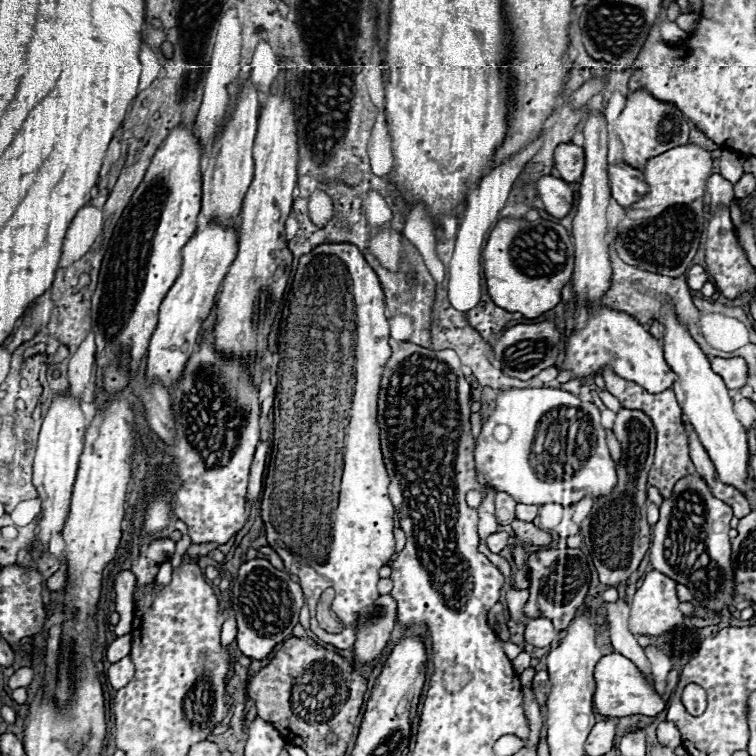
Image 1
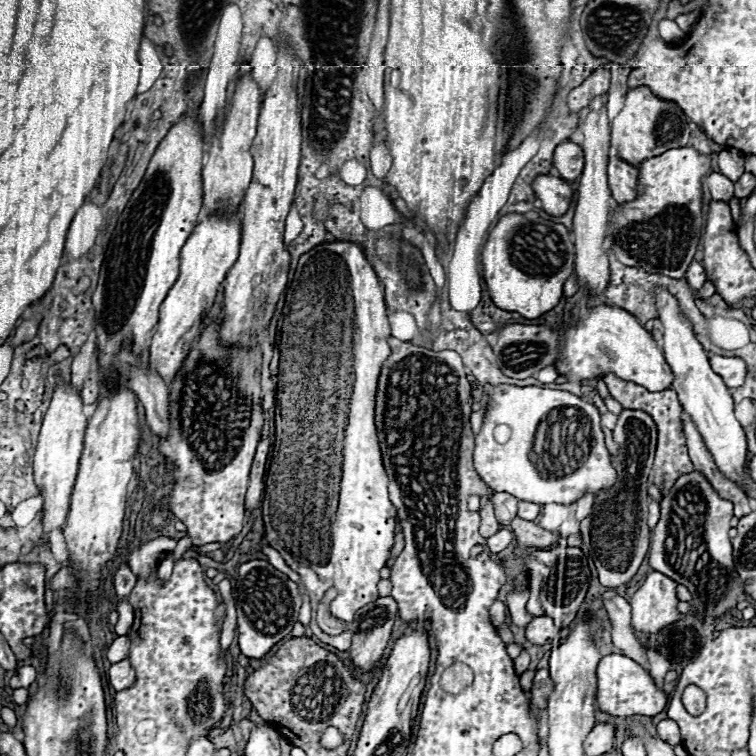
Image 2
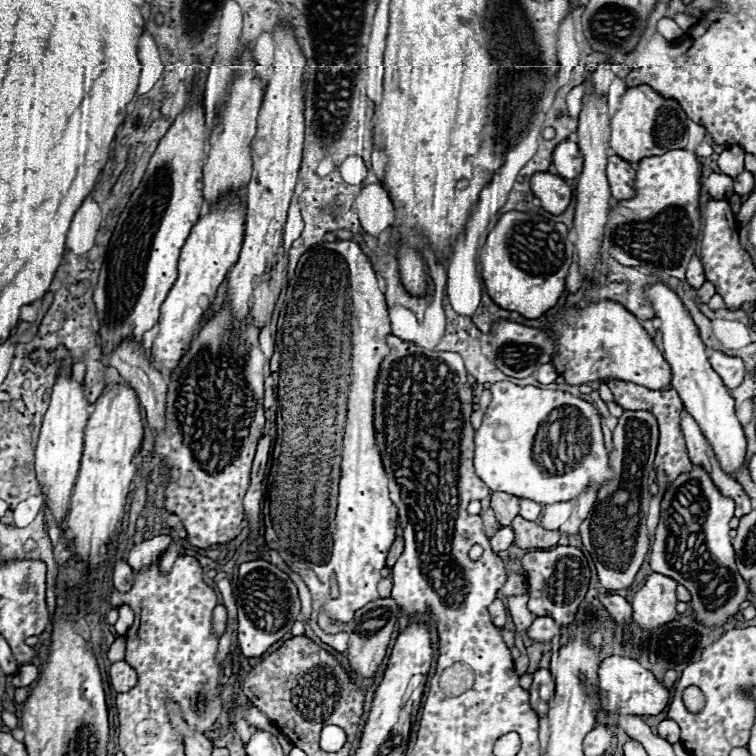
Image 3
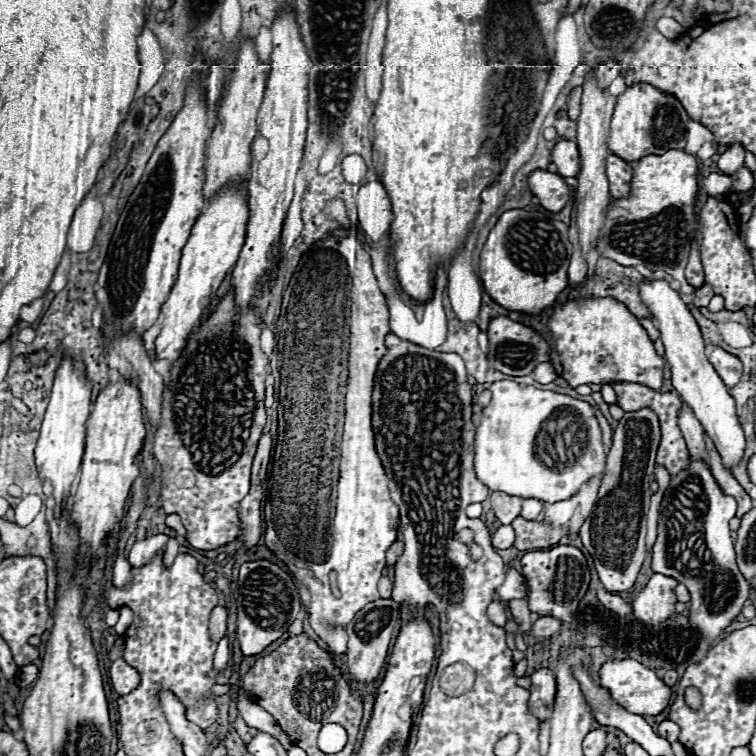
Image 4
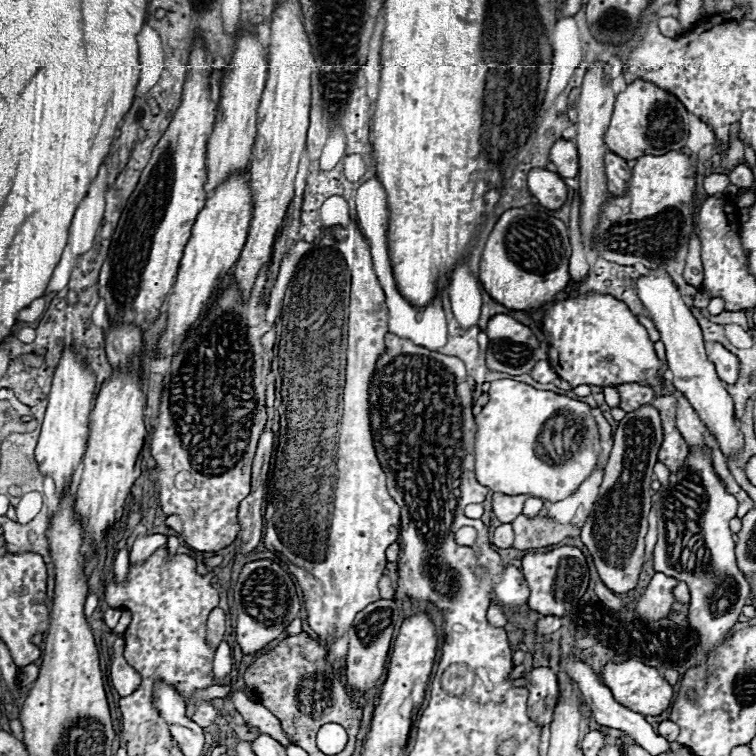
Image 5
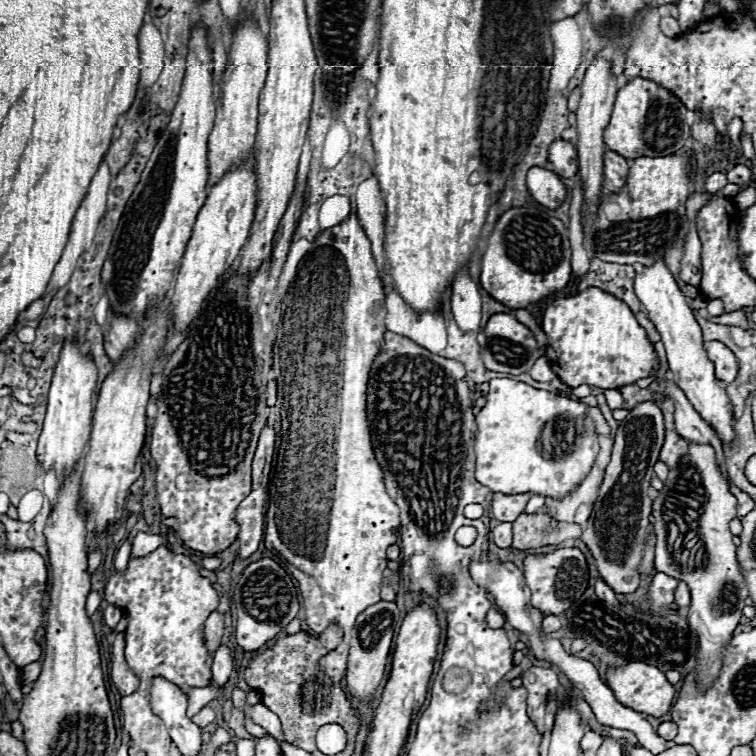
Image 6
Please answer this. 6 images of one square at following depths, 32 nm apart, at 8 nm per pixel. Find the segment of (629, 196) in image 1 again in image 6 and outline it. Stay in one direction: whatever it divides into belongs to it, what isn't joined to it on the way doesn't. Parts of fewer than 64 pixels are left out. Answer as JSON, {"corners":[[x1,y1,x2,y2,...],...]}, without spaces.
{"corners":[[612,150,604,152,604,188,608,192,620,192,622,184,626,184,628,160]]}

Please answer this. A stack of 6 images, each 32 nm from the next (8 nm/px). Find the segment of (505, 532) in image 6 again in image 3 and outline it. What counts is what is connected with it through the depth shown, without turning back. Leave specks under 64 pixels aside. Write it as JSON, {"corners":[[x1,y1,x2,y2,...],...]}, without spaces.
{"corners":[[502,526,492,538,490,538,490,544,492,544,492,550,494,552,500,552,500,550,506,550,514,544,514,532,510,526]]}

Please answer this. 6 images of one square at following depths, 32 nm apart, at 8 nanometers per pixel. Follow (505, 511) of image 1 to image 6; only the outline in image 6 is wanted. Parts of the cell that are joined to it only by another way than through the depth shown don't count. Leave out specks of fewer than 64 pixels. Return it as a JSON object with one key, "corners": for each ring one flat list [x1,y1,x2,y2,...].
{"corners":[[492,494,490,512,500,522,514,522,526,508,530,494]]}

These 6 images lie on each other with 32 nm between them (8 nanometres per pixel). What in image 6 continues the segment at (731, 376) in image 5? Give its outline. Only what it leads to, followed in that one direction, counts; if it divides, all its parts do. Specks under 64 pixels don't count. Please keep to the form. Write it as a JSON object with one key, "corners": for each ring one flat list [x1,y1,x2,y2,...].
{"corners":[[718,340,706,342,704,348,706,348,706,354,708,354,708,360,716,368,716,378,724,380,724,382,732,382,738,374,738,364,736,364,736,356,730,352,730,348,726,348]]}

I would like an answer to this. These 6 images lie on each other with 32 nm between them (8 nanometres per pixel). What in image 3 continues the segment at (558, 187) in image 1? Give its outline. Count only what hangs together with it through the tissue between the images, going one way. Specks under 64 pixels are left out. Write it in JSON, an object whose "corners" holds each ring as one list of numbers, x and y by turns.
{"corners":[[536,172,530,180,530,186,542,208,550,214,562,214,570,204,572,188,560,176,554,176,550,172]]}

